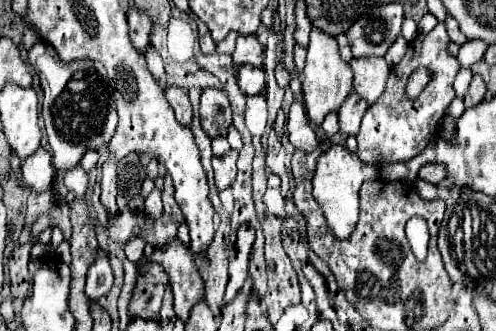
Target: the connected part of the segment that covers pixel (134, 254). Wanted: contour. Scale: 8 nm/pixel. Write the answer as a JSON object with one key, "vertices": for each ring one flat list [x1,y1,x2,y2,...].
{"vertices":[[136,237,136,239,130,239,128,243,126,243,126,257,132,261,132,263,136,263,142,255,144,255,144,241,140,239,140,237]]}

